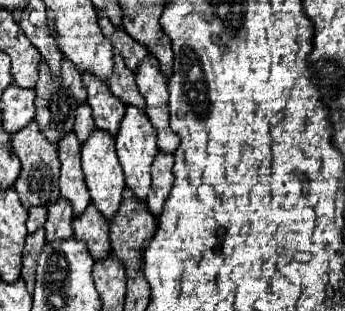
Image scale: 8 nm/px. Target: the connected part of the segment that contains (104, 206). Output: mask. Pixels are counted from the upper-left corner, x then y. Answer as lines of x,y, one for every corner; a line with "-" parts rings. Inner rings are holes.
95,129
91,133
91,137
81,147
81,163
83,163
83,173
85,173
85,183
87,183
87,189
89,189
89,195
91,195
91,203
111,223
111,219
115,217
115,211
119,211
121,193
125,189
123,171
121,171
117,155
115,155
115,137
105,135
105,131

